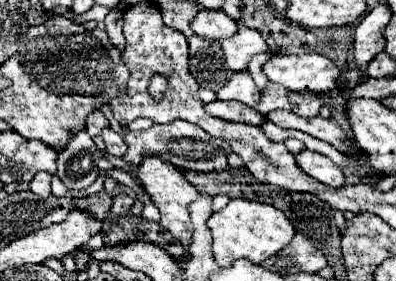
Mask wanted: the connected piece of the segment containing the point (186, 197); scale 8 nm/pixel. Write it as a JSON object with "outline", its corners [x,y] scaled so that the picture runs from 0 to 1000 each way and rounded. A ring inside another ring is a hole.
{"outline":[[[366,562],[351,591],[346,591],[346,626],[356,633],[356,655],[361,669],[381,690],[386,705],[386,726],[402,740],[407,754],[407,804],[422,811],[442,854],[452,854],[467,883],[467,925],[477,925],[477,868],[482,868],[482,776],[477,776],[477,733],[482,719],[492,719],[492,705],[503,705],[503,676],[467,641],[467,626],[442,598],[432,591],[427,577],[417,577],[412,562]]]}

